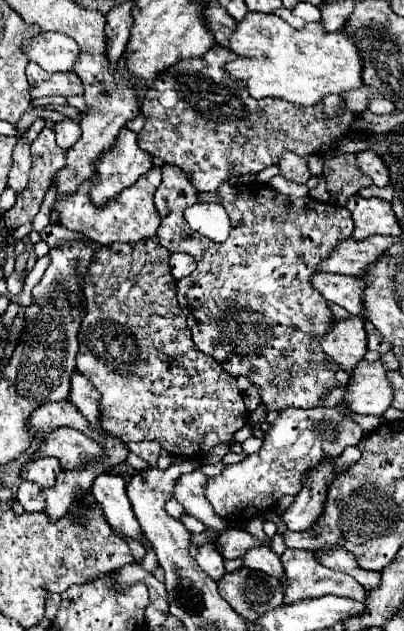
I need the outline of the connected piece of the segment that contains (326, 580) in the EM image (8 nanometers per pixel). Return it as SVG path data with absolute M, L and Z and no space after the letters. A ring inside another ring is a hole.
M286 549L280 559L282 559L282 565L288 575L288 583L284 585L284 603L286 605L288 605L288 601L298 601L300 597L322 597L328 593L352 597L356 601L364 601L364 597L368 597L368 591L360 583L356 583L354 577L320 565L314 553L300 553L298 549Z

